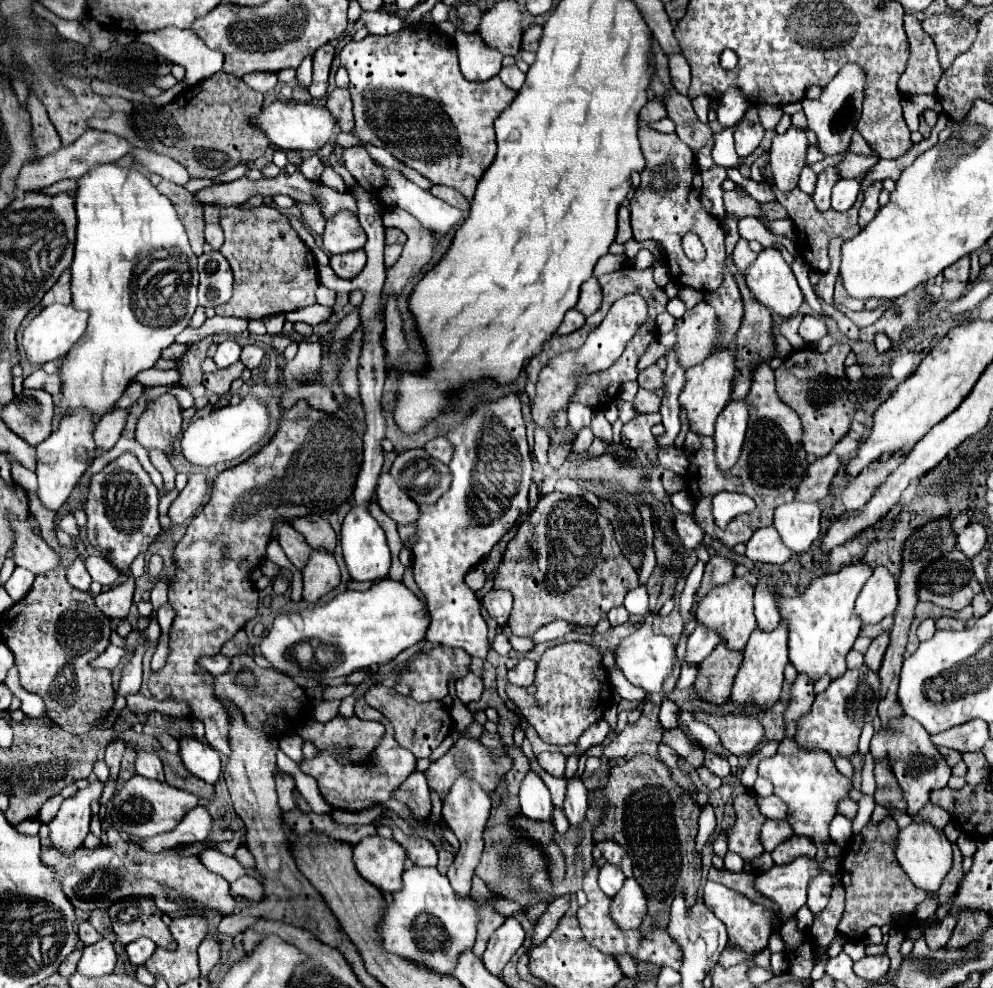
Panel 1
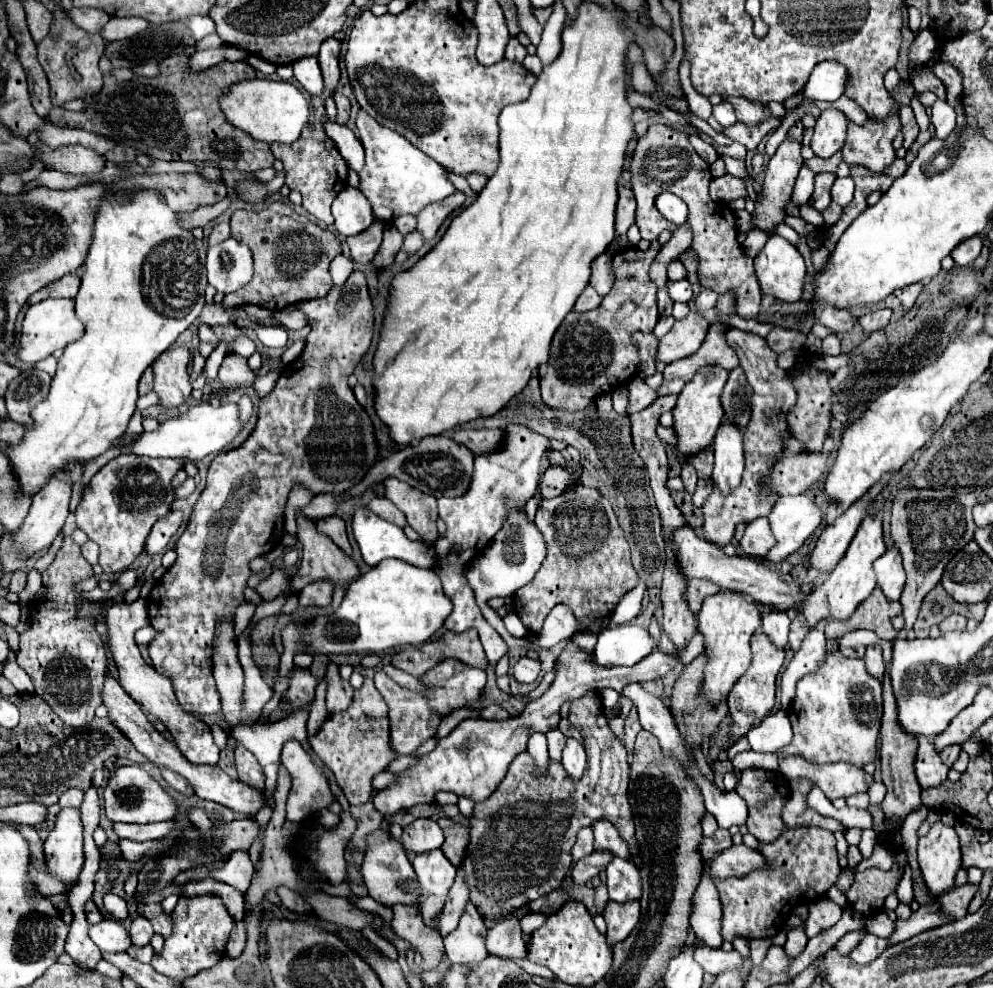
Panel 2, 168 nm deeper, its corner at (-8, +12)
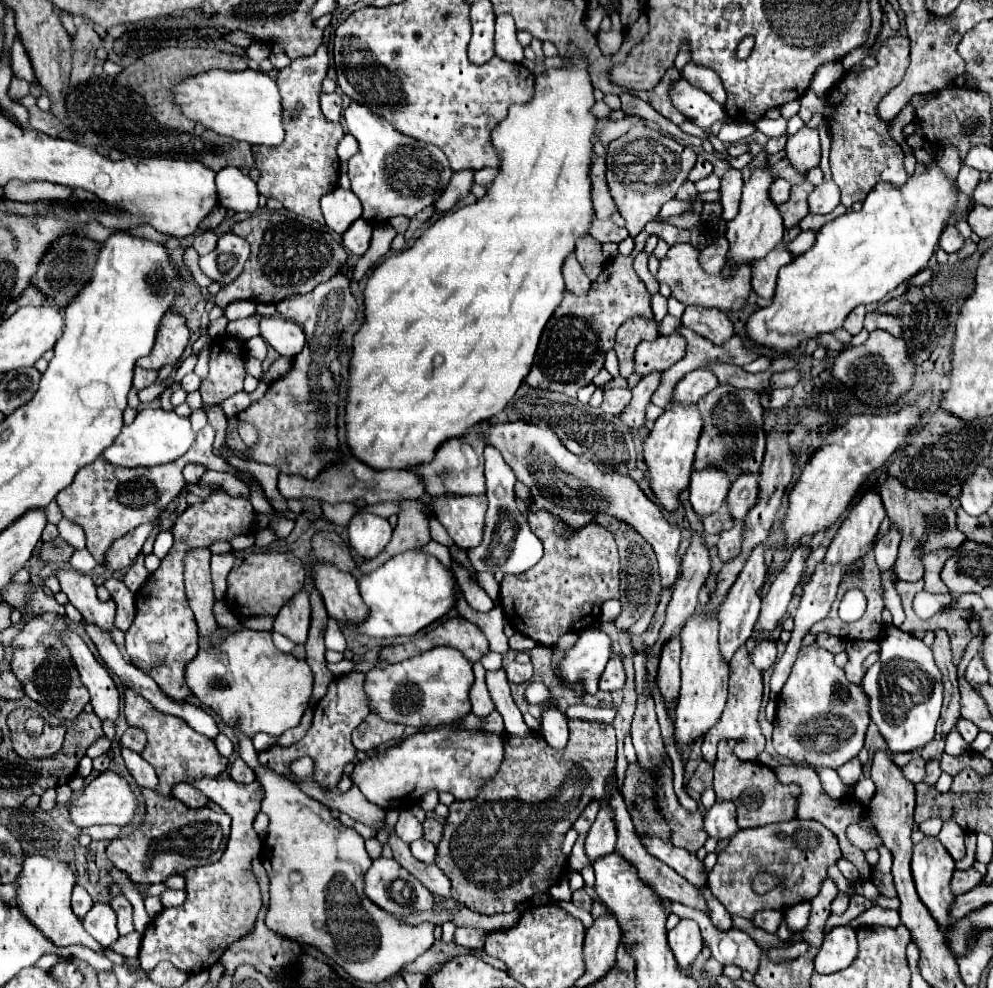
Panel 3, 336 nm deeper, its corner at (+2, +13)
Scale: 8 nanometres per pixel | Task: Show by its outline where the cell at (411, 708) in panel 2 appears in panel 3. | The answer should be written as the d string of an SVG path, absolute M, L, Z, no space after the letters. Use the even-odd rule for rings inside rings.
M371 713L355 731L353 731L353 745L361 753L371 753L379 749L383 743L401 739L405 733L405 725L385 721L377 713Z

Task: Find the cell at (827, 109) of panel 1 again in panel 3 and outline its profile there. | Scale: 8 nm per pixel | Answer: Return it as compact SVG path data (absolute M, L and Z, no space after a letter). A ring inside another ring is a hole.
M807 125L801 127L795 135L789 137L785 151L799 171L811 171L813 167L819 167L821 147L817 129L809 129Z

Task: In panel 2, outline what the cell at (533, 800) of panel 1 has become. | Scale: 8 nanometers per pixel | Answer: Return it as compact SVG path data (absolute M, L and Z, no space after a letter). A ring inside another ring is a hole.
M533 732L533 734L529 736L529 742L527 742L527 752L529 752L529 754L535 758L537 766L541 766L541 772L545 772L545 768L547 768L547 762L549 762L545 734Z

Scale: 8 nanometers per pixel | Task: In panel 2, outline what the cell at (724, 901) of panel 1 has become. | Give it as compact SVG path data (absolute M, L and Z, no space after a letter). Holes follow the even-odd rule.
M789 828L771 844L759 842L759 852L771 860L771 868L759 868L759 872L717 882L723 902L725 940L733 940L735 936L747 940L773 938L783 930L783 924L797 904L809 904L823 898L841 872L835 836L825 828Z

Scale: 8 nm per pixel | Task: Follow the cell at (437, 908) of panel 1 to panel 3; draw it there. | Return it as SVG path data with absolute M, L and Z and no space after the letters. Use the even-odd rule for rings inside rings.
M419 839L417 843L411 843L411 853L413 853L415 859L419 859L419 861L423 861L427 865L433 865L437 849L433 847L433 843L429 843L425 839Z

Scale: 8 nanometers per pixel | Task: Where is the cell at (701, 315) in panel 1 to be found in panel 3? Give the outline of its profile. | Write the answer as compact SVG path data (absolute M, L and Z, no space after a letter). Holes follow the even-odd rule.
M675 331L669 337L657 337L655 341L641 341L635 351L635 373L645 377L651 371L667 371L687 351L685 337Z

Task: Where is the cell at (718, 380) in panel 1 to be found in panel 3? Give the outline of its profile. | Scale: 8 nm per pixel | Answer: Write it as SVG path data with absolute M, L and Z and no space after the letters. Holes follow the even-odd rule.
M673 403L653 425L653 431L645 439L643 459L649 469L649 483L667 511L673 511L679 505L679 495L689 485L689 475L693 471L693 459L697 449L697 439L703 429L703 419L697 403Z

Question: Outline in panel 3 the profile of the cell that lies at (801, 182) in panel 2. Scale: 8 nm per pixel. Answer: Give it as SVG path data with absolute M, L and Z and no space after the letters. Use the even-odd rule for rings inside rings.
M777 179L773 183L773 189L771 189L771 195L775 199L775 203L787 203L789 201L789 193L791 193L791 183L787 179Z

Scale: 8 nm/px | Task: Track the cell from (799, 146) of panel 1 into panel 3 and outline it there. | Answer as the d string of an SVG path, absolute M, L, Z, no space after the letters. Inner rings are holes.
M765 163L763 167L755 169L749 177L749 181L743 185L743 199L739 207L739 215L727 223L725 237L731 243L731 249L727 253L727 267L733 263L733 259L741 259L741 263L749 263L751 259L765 257L771 249L775 249L783 239L783 217L777 209L777 203L773 203L769 195L769 187L775 183L775 175L771 171L771 165Z

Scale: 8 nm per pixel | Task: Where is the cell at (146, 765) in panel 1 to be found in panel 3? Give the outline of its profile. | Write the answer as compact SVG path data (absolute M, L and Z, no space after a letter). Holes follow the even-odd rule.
M187 783L173 785L173 797L185 803L187 807L205 807L209 803L209 799L205 799L201 793L197 793L197 789L193 789Z

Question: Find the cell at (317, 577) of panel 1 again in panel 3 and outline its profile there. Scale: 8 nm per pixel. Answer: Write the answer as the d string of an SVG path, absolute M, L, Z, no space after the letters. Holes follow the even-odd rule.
M301 589L291 597L291 601L279 611L273 631L289 637L293 643L305 643L311 623L311 603L309 593Z

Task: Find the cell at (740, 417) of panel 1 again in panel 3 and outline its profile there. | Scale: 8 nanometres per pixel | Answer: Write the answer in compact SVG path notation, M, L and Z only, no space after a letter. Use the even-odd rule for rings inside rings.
M707 465L701 471L691 473L689 483L689 501L699 515L715 513L729 493L731 479L725 475L725 471L717 465Z

